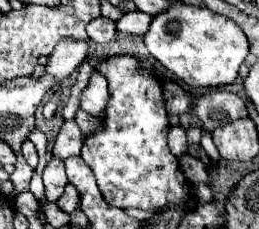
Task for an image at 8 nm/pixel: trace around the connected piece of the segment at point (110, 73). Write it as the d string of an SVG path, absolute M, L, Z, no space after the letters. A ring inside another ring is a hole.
M133 56L101 60L95 68L107 78L111 98L103 116L105 126L97 134L85 138L81 158L93 170L105 202L121 210L141 208L155 212L163 212L171 204L189 204L193 200L193 186L167 148L169 124L157 76L139 68Z

